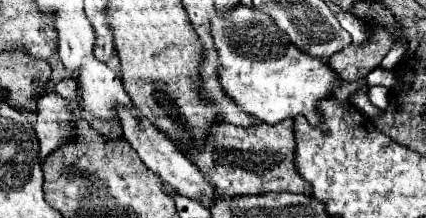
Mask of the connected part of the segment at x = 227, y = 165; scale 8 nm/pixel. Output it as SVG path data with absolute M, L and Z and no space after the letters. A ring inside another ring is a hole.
M292 119L278 125L258 123L250 129L230 123L216 123L202 151L192 151L190 161L204 173L204 179L220 197L260 195L260 193L310 193L310 185L294 171Z

